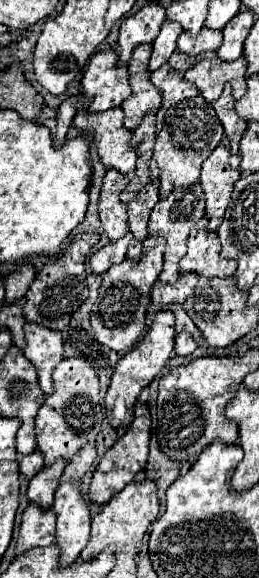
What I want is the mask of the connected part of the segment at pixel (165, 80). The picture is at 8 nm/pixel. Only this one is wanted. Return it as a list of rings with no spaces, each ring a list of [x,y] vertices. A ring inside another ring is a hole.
[[[163,64],[161,68],[157,68],[151,74],[151,78],[153,78],[153,84],[163,94],[163,104],[161,104],[159,110],[167,110],[167,108],[171,108],[173,104],[177,104],[181,100],[193,98],[193,96],[199,94],[195,84],[189,84],[185,80],[185,76],[181,72],[177,72],[177,70],[173,70],[169,64]]]

